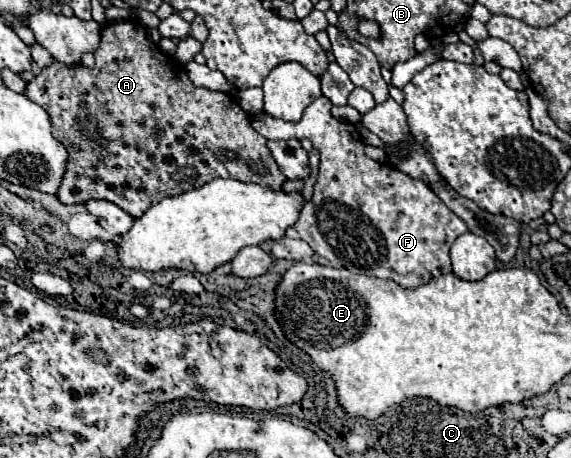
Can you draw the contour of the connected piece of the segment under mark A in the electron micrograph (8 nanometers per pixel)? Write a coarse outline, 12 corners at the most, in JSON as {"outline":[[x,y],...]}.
{"outline":[[134,18],[94,70],[26,88],[70,154],[60,202],[286,176],[230,94]]}

